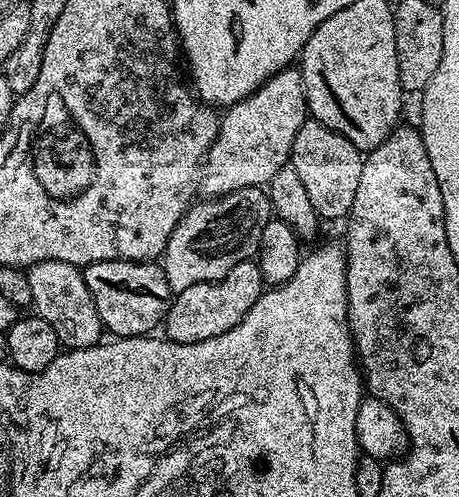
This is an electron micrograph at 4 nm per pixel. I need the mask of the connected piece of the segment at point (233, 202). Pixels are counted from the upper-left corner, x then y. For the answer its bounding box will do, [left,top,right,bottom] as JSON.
[162,186,273,292]

